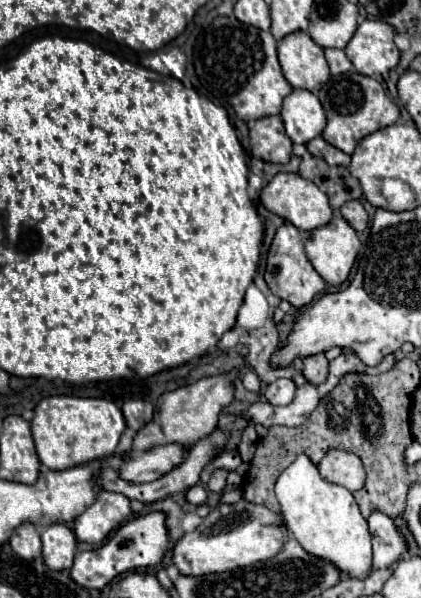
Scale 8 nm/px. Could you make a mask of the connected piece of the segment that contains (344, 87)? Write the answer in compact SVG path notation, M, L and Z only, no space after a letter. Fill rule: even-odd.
M347 71L337 77L329 77L329 81L319 91L319 101L327 115L327 125L321 137L331 143L333 147L341 149L343 153L351 155L355 145L369 133L393 125L399 117L399 109L393 99L387 97L385 89L373 77L361 75L357 71Z

